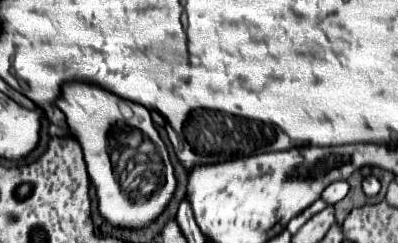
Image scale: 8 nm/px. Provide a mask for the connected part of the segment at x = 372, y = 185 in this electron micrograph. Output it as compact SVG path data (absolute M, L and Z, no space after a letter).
M369 175L362 181L362 190L367 196L377 196L379 190L381 190L381 184L379 184L379 180L375 176Z

